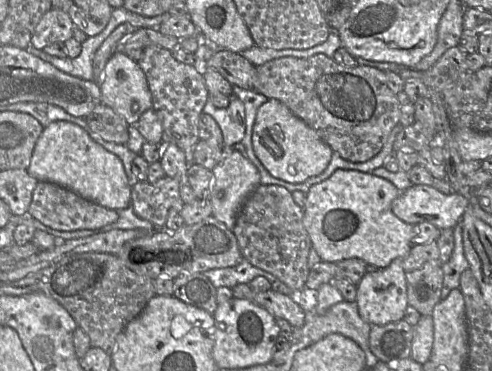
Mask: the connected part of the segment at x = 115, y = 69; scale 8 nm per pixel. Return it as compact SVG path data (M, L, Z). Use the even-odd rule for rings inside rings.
M115 52L105 65L99 88L102 103L131 125L152 108L152 95L146 76L137 61Z

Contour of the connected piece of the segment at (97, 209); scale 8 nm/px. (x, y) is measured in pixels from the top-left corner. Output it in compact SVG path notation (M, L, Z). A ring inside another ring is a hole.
M40 181L33 191L28 215L42 224L60 231L98 229L115 222L119 217L117 210L111 210L86 200L60 185Z

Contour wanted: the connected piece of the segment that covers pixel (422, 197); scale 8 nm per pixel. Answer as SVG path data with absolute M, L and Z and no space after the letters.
M413 184L392 202L393 213L409 224L429 222L439 229L454 228L469 200L459 193L443 194L433 186Z

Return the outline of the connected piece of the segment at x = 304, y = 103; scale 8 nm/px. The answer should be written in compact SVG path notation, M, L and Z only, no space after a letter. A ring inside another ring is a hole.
M324 54L307 58L281 57L257 66L254 90L282 102L313 128L333 152L350 162L366 162L376 156L400 119L401 101L388 87L384 71L363 65L344 66Z

